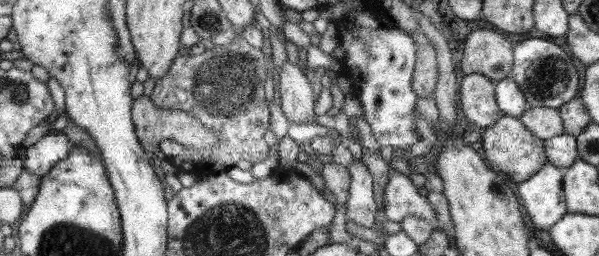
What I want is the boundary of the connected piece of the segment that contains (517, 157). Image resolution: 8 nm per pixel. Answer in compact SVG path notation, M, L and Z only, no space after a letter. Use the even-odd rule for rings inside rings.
M502 114L496 124L484 130L480 139L490 164L496 166L500 172L504 172L504 175L510 177L516 184L533 177L548 162L545 141L530 131L521 119Z

